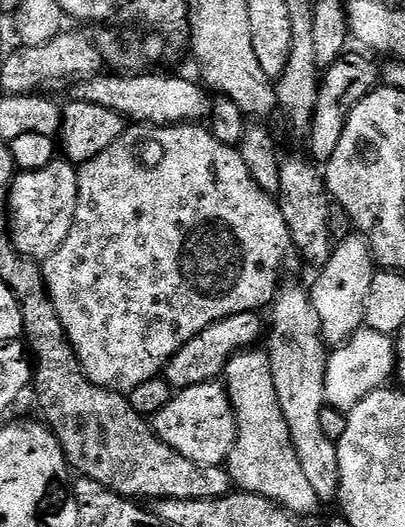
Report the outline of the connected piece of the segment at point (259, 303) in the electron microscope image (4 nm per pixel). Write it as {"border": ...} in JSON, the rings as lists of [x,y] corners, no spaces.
{"border":[[[193,123],[190,125],[133,124],[131,127],[125,128],[120,138],[114,143],[110,143],[110,147],[106,147],[106,151],[102,151],[102,155],[98,155],[94,159],[87,161],[86,164],[79,166],[78,203],[74,211],[74,223],[70,227],[70,235],[66,235],[62,247],[58,247],[58,251],[54,251],[54,255],[43,258],[42,268],[44,270],[44,286],[48,288],[48,294],[54,305],[54,311],[58,313],[58,319],[62,321],[62,327],[66,331],[68,341],[74,347],[74,351],[80,360],[80,366],[84,368],[84,373],[90,379],[90,383],[126,395],[130,391],[134,391],[134,387],[138,387],[138,383],[146,383],[146,379],[161,376],[164,371],[164,366],[168,364],[169,359],[182,347],[186,347],[186,343],[190,343],[190,339],[194,339],[194,335],[206,331],[206,327],[210,327],[214,323],[218,323],[222,319],[226,319],[235,313],[255,313],[263,310],[263,305],[264,308],[271,306],[272,302],[276,300],[277,292],[282,285],[282,282],[280,282],[280,272],[284,269],[284,260],[287,259],[288,253],[291,254],[292,252],[293,247],[292,240],[290,239],[290,231],[286,227],[286,219],[282,219],[279,200],[277,200],[273,194],[262,191],[262,187],[258,187],[258,183],[254,183],[254,177],[250,175],[250,171],[246,171],[246,163],[242,163],[242,155],[237,146],[227,145],[218,139],[214,139],[211,128],[205,127],[200,123]]]}

